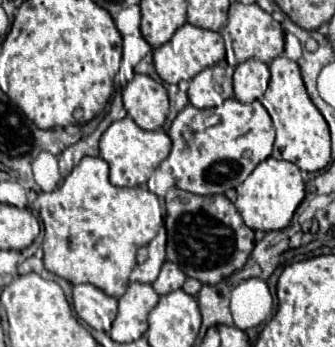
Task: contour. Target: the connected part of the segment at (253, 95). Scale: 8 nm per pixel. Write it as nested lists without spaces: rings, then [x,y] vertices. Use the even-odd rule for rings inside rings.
[[[248,59],[240,63],[234,71],[234,97],[242,103],[260,101],[268,87],[268,81],[268,65],[258,59]]]

